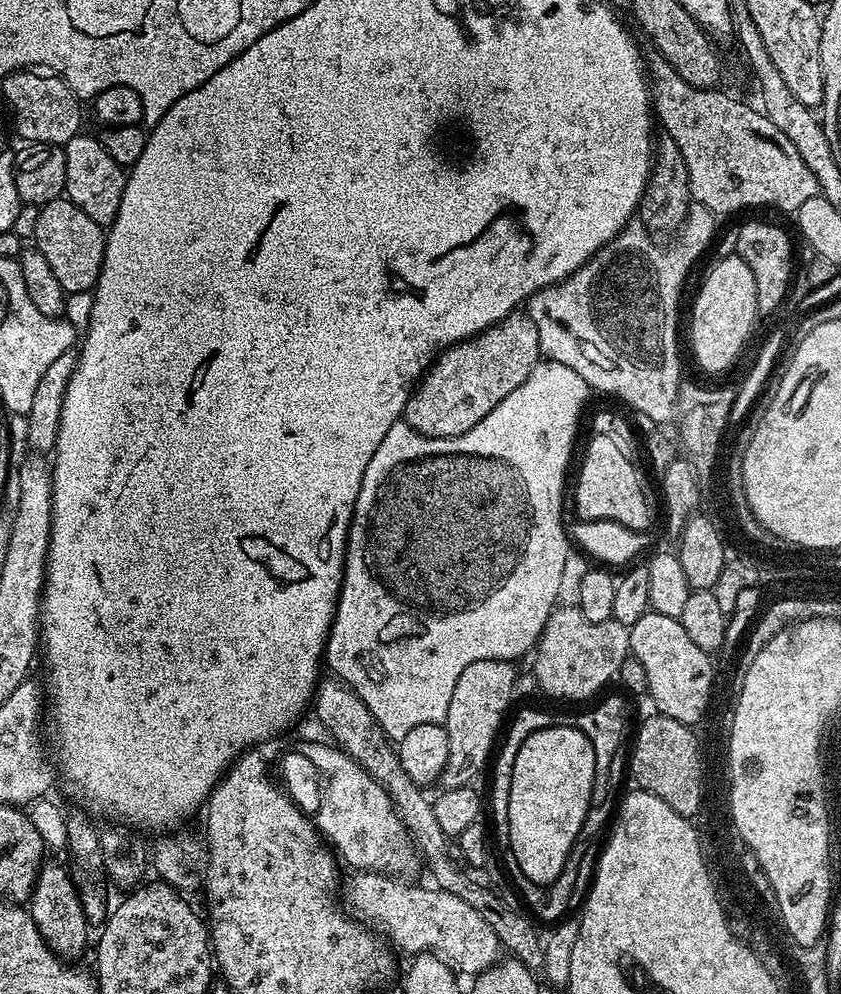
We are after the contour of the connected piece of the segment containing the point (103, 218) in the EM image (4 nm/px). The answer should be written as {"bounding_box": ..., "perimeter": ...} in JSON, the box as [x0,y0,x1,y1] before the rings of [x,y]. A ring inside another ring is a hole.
{"bounding_box":[63,134,126,226],"perimeter":[[[81,134],[70,138],[70,142],[63,145],[64,157],[66,158],[66,186],[64,191],[67,199],[74,202],[94,222],[102,226],[111,226],[116,221],[118,206],[122,202],[124,182],[126,179],[125,169],[105,150],[104,143],[95,135]]]}

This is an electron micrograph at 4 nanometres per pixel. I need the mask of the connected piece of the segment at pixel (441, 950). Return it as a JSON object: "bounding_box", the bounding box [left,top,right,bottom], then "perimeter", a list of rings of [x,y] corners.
{"bounding_box":[342,870,502,978],"perimeter":[[[363,870],[352,874],[342,884],[343,907],[361,922],[373,920],[393,949],[401,948],[409,954],[429,952],[461,977],[475,978],[500,963],[502,947],[498,935],[469,902],[441,888],[419,888],[416,884],[403,884],[392,876],[395,875]]]}

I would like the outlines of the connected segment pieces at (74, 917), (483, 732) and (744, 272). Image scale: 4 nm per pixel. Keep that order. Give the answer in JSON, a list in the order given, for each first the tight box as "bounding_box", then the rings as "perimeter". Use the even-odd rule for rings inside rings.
[{"bounding_box":[30,862,90,962],"perimeter":[[[45,862],[40,865],[36,886],[30,897],[30,915],[36,929],[42,934],[48,949],[65,962],[76,962],[88,944],[90,925],[80,904],[78,885],[72,879],[71,871],[60,864]]]},{"bounding_box":[439,660,516,789],"perimeter":[[[479,660],[470,662],[470,666],[466,666],[466,670],[458,674],[458,682],[450,698],[450,710],[446,721],[450,738],[450,758],[439,778],[439,783],[445,789],[471,785],[474,781],[472,779],[483,768],[485,771],[497,747],[502,725],[509,715],[508,707],[512,704],[512,691],[516,688],[516,667],[515,663],[506,660]]]},{"bounding_box":[692,255,756,372],"perimeter":[[[738,255],[722,258],[711,265],[712,269],[704,276],[700,284],[700,293],[692,304],[692,356],[708,372],[724,372],[736,360],[736,355],[744,348],[752,327],[756,324],[756,287],[754,274],[750,274],[750,266],[742,262]]]}]

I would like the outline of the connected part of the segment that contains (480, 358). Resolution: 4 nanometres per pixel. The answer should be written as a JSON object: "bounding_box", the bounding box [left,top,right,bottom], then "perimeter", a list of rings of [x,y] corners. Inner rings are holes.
{"bounding_box":[403,311,541,438],"perimeter":[[[527,311],[511,312],[509,316],[502,318],[494,326],[482,330],[477,336],[471,336],[468,340],[459,340],[457,344],[443,349],[440,355],[433,359],[406,402],[403,423],[424,436],[434,438],[450,438],[466,434],[466,430],[478,426],[478,422],[482,422],[482,418],[486,418],[486,414],[490,414],[490,410],[494,410],[494,406],[498,406],[498,402],[502,402],[506,394],[518,390],[518,386],[522,386],[522,382],[530,378],[530,370],[534,370],[534,366],[539,364],[541,359],[538,326],[534,326]]]}

